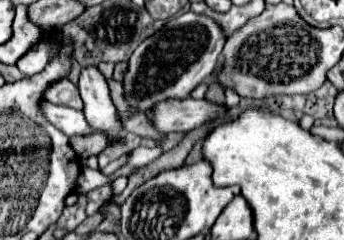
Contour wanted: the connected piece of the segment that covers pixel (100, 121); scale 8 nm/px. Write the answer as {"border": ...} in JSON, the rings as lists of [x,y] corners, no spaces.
{"border":[[[84,67],[80,73],[78,87],[84,101],[84,115],[90,121],[90,125],[94,125],[110,137],[118,137],[122,125],[116,117],[116,107],[110,99],[108,83],[98,71],[98,67]]]}

